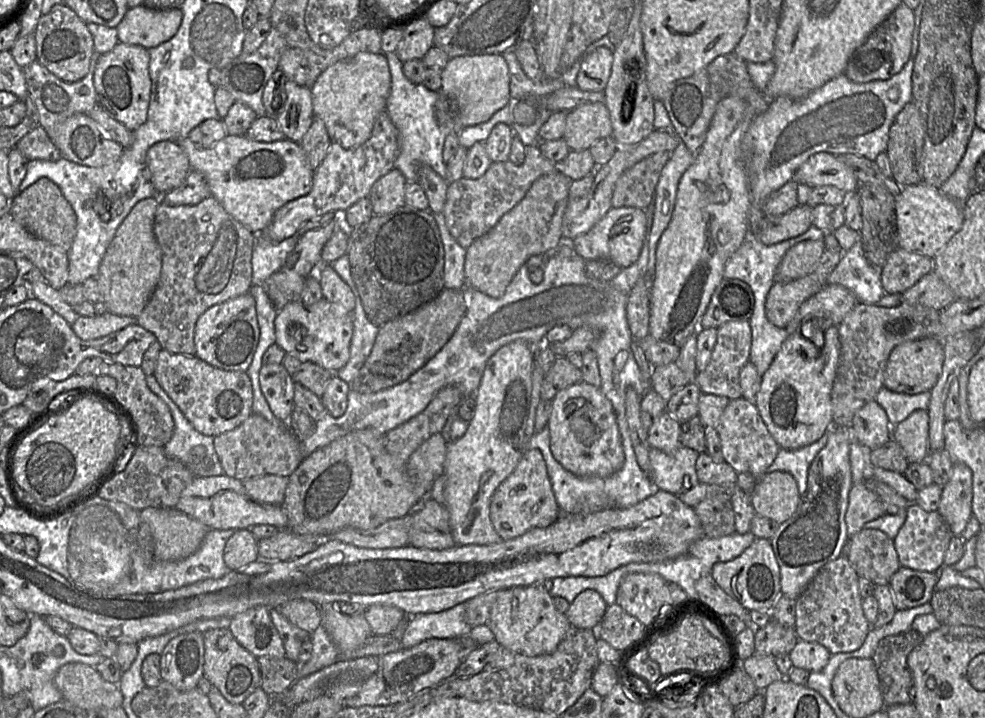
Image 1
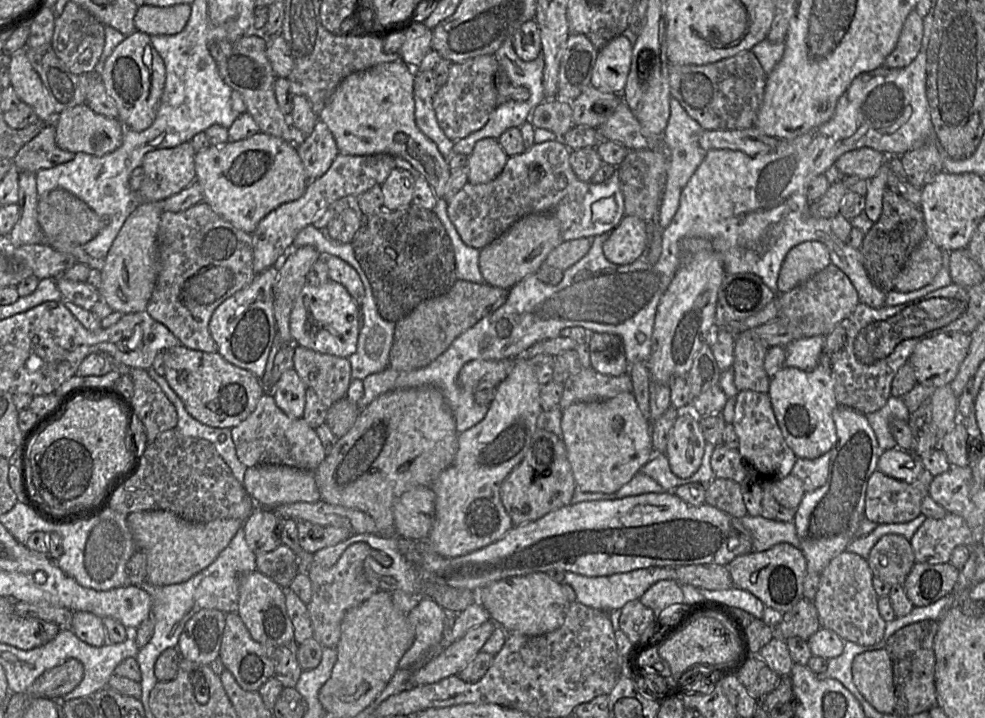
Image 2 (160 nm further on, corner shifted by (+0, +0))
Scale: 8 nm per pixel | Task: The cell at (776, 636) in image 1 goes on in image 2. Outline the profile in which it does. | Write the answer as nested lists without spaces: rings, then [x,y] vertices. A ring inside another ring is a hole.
[[[802,599],[788,612],[783,613],[781,622],[775,630],[774,638],[787,640],[799,637],[808,640],[820,629],[818,614],[811,600]]]

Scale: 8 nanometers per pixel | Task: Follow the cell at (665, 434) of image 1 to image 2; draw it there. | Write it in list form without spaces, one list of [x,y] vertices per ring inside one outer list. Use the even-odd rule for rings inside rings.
[[[690,404],[685,411],[678,411],[667,443],[665,455],[670,469],[680,478],[693,475],[702,462],[706,440],[699,420]]]

